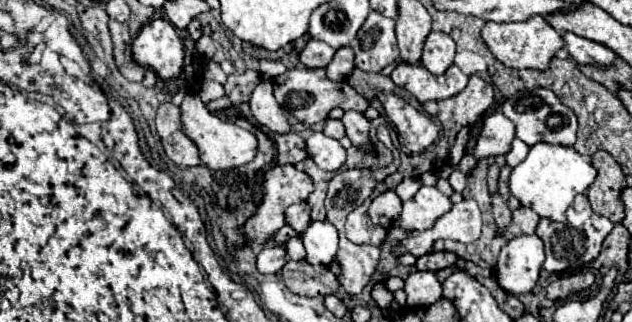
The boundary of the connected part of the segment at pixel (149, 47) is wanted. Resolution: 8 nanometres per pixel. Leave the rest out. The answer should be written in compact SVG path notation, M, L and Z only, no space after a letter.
M159 18L143 26L133 40L133 58L157 72L161 80L177 78L183 70L183 44L171 22Z

